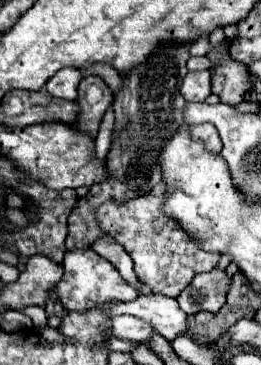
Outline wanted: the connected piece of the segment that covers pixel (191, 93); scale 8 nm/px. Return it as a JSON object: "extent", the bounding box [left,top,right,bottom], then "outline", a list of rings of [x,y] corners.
{"extent":[182,72,212,102],"outline":[[[188,72],[182,86],[182,96],[186,102],[204,102],[212,92],[210,92],[210,72]]]}

